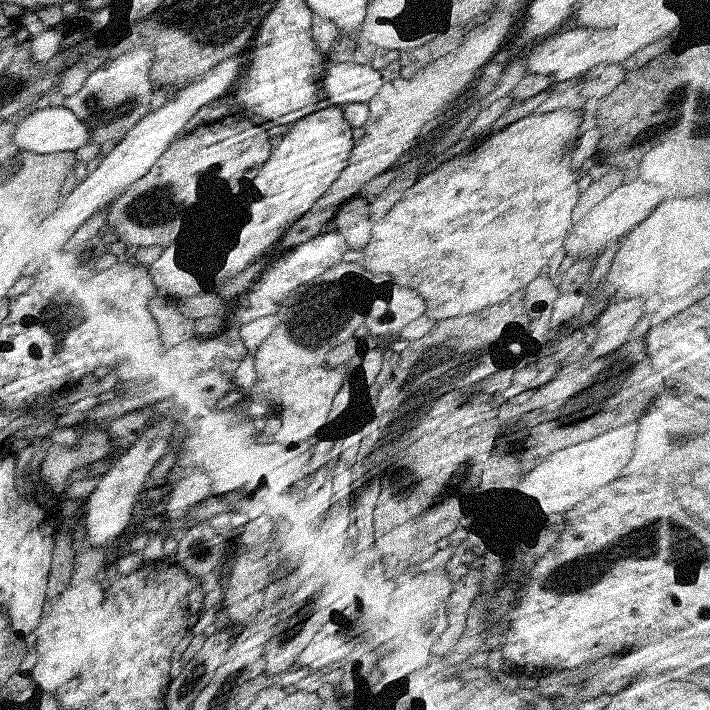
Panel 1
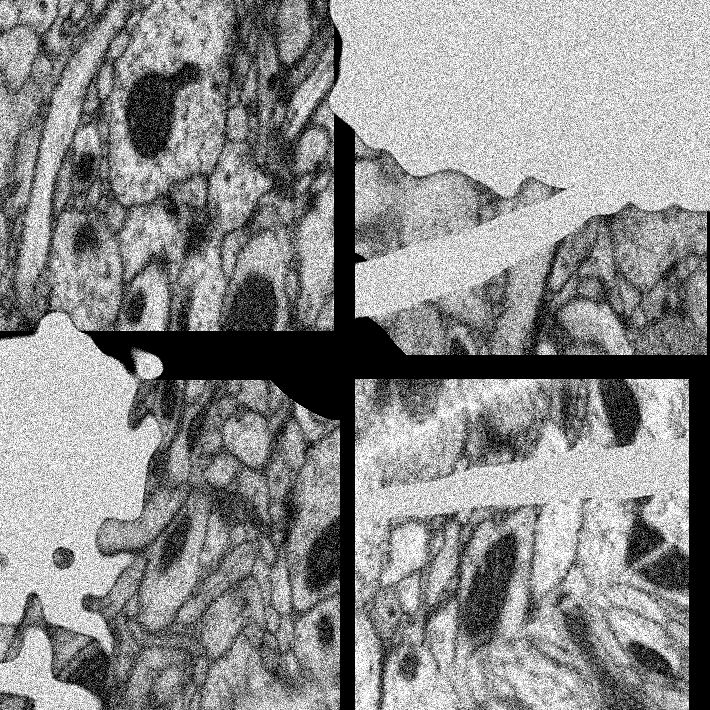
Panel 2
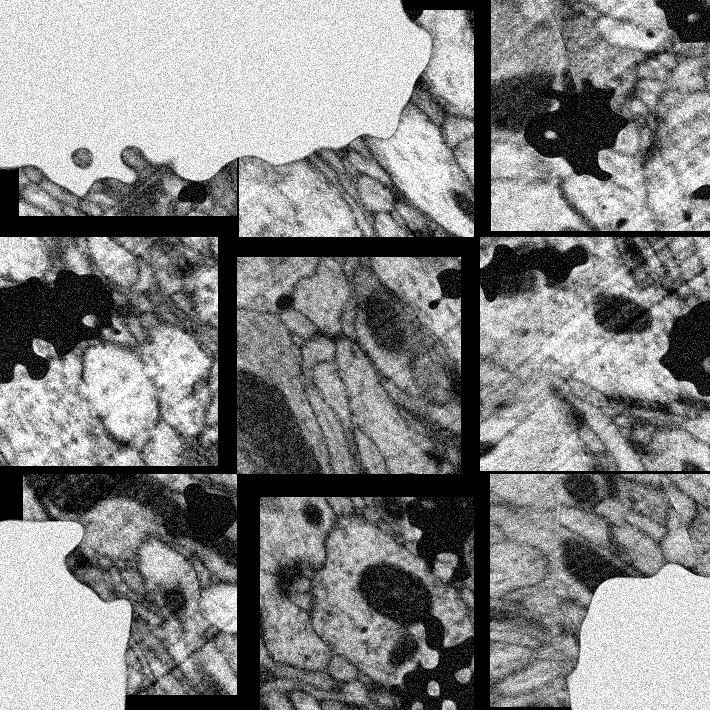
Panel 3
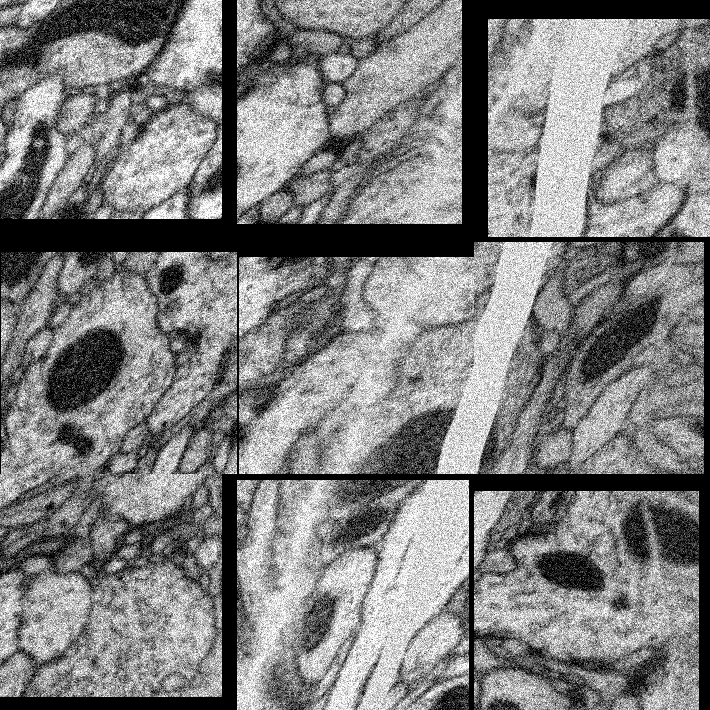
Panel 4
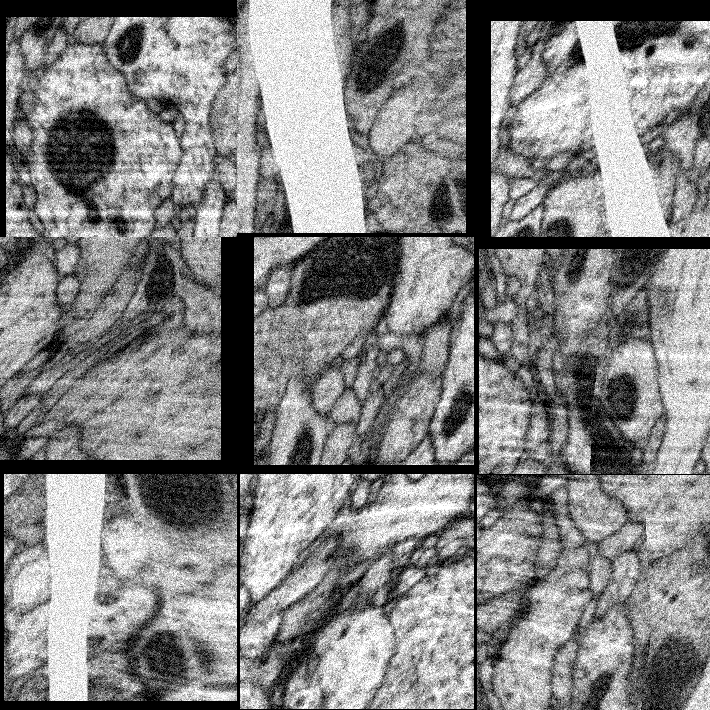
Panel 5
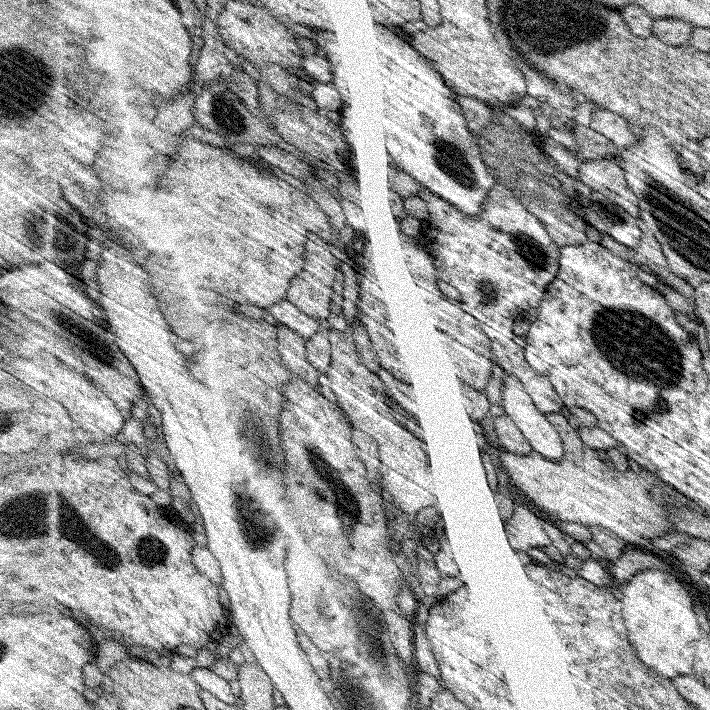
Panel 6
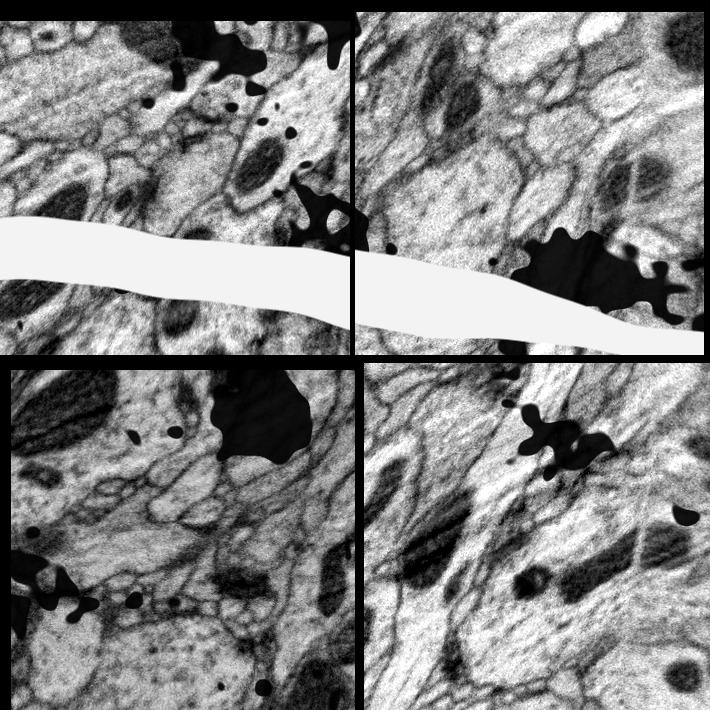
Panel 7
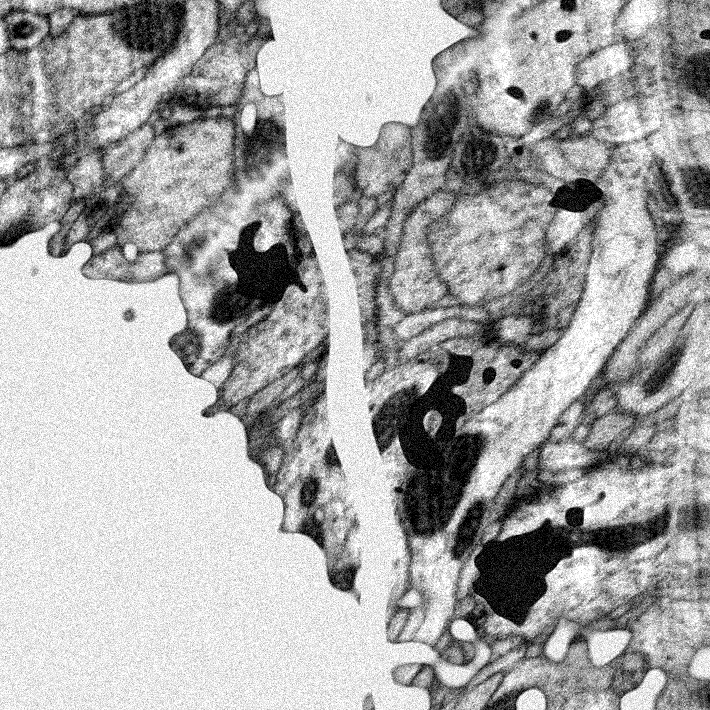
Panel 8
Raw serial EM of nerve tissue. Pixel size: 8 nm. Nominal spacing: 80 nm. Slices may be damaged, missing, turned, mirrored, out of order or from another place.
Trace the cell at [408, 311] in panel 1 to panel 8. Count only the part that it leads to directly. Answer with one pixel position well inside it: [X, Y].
[414, 289]

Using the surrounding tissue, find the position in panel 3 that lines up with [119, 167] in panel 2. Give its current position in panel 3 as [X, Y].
[377, 543]

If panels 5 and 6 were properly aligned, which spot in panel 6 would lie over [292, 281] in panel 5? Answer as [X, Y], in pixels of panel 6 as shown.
[620, 20]

